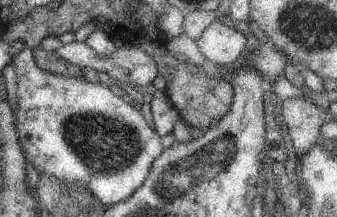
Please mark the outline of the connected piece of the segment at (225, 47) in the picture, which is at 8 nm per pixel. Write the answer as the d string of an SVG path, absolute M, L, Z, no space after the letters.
M217 19L196 41L207 60L218 66L235 64L246 51L246 37L234 27Z

